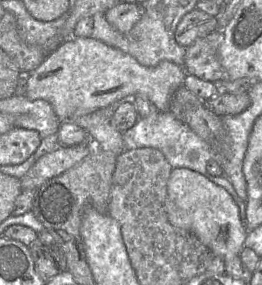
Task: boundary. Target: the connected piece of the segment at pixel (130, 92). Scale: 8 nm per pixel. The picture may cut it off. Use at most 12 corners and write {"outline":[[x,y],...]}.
{"outline":[[70,37],[26,75],[61,123],[144,95],[159,112],[183,66],[141,65]]}

